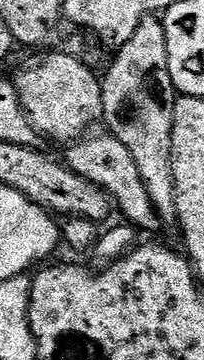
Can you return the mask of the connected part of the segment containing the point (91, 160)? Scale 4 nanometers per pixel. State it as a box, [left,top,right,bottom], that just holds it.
[65,130,160,229]

